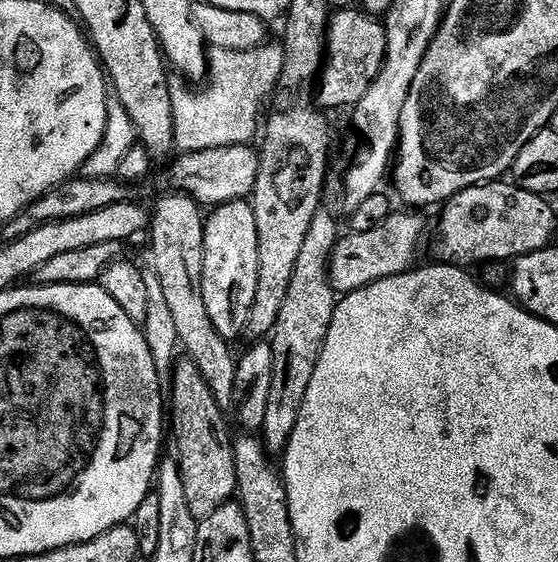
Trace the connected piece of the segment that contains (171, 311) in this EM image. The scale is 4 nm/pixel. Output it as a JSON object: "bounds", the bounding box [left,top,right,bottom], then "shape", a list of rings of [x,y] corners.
{"bounds":[149,192,236,396],"shape":[[[178,192],[168,193],[168,198],[163,198],[149,214],[149,235],[151,234],[151,270],[155,273],[155,282],[163,293],[163,302],[167,305],[167,314],[171,317],[171,326],[183,345],[186,357],[199,369],[199,375],[203,383],[210,388],[216,396],[230,395],[235,379],[236,355],[231,355],[231,350],[226,339],[223,339],[209,320],[209,314],[205,312],[203,293],[199,290],[199,282],[203,279],[203,228],[205,214],[199,205]]]}

